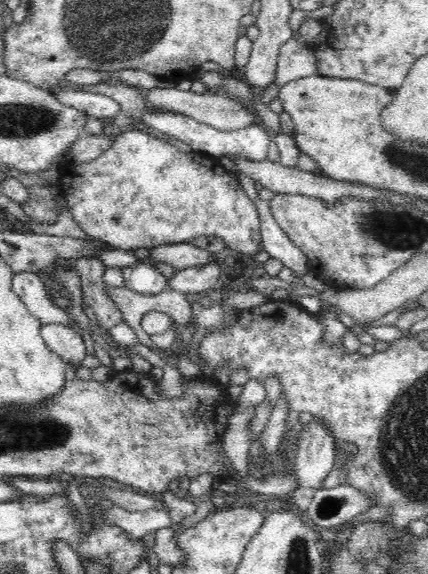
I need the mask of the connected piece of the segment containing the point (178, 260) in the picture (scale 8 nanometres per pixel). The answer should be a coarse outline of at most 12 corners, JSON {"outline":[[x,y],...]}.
{"outline":[[191,242],[163,244],[147,251],[153,261],[175,271],[210,261],[217,254]]}

